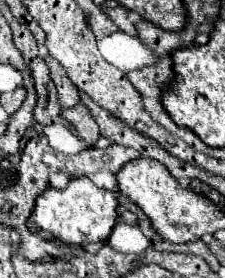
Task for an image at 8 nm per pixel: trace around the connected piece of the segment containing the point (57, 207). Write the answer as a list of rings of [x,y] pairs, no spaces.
[[[72,177],[64,189],[48,187],[38,199],[28,227],[44,229],[66,245],[104,243],[116,223],[118,199],[112,191],[94,185],[88,177]]]

